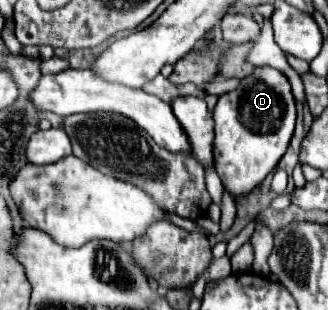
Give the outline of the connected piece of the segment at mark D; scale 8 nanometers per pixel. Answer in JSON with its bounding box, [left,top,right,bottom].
[214,66,296,196]

